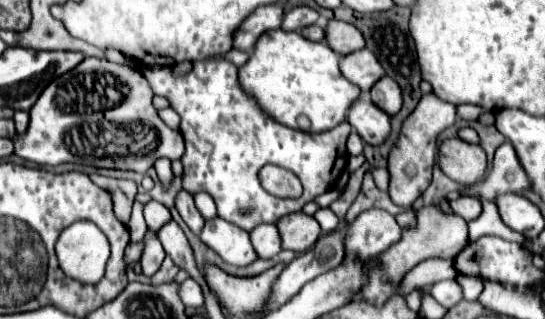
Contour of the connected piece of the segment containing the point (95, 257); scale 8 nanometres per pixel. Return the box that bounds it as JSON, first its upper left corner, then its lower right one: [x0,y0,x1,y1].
[56,221,110,285]

